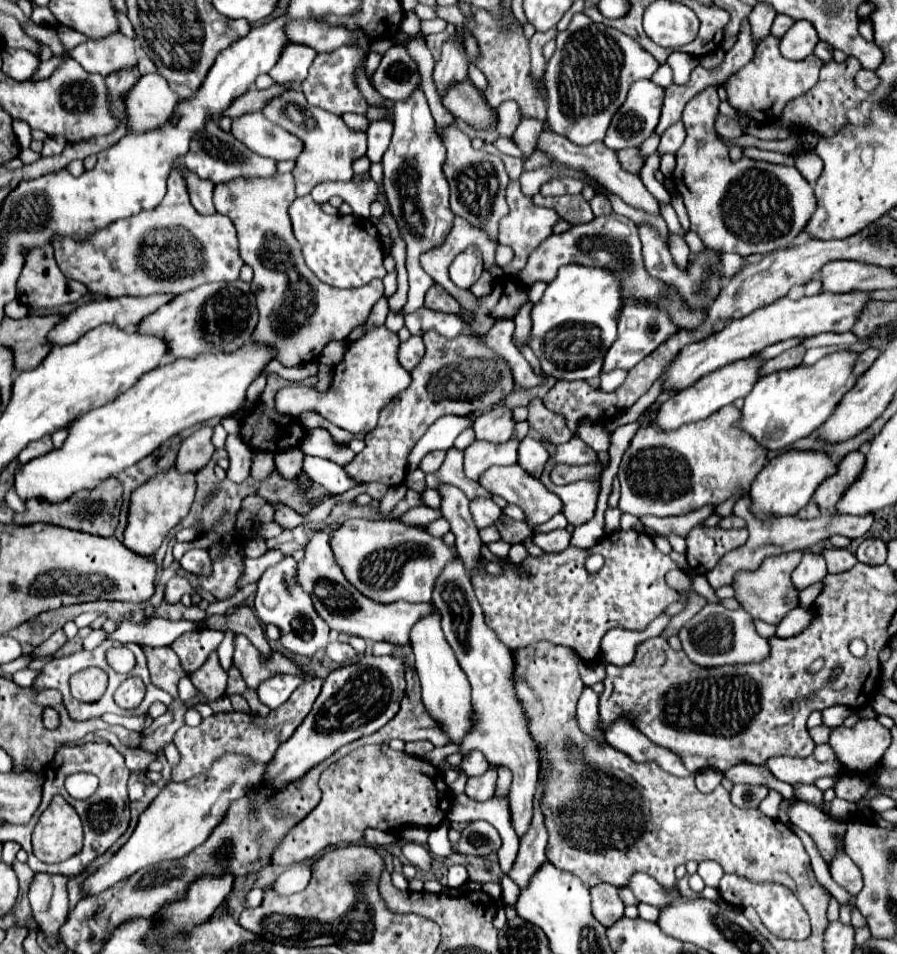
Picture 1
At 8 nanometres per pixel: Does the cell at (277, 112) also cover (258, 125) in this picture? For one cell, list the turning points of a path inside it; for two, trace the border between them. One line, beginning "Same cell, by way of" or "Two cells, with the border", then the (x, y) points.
Two cells, with the border (260, 111), (271, 123), (277, 124), (280, 128), (283, 128), (283, 131), (290, 132), (291, 135), (297, 136), (302, 141), (303, 150), (295, 161)

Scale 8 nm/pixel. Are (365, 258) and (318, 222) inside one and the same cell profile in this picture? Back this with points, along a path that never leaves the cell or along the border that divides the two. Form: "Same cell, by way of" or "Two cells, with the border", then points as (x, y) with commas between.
Same cell, by way of (342, 248)

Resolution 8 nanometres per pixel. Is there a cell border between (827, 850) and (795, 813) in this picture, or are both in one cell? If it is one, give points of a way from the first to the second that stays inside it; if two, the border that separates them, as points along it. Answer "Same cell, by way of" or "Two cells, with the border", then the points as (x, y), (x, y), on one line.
Same cell, by way of (817, 827)

